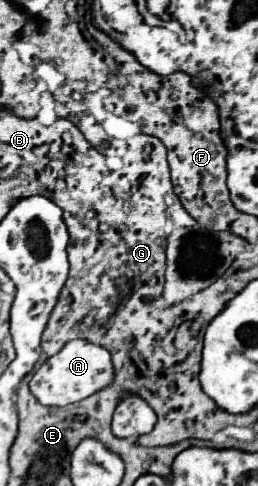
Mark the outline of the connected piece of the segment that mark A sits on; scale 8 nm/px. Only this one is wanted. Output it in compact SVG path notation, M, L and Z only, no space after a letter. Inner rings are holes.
M70 340L58 354L50 356L32 376L30 392L44 406L68 406L80 402L98 390L104 390L114 382L114 366L111 354L88 340Z

